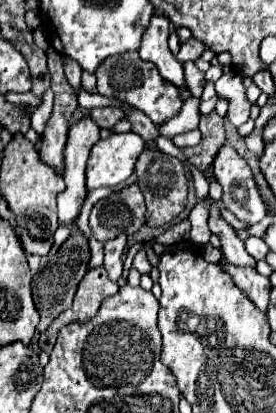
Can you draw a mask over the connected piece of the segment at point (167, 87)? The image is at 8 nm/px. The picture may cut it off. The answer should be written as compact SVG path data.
M129 51L123 55L115 55L105 59L105 63L97 69L97 93L99 95L107 95L107 97L117 97L129 105L133 105L135 109L143 111L157 127L163 125L165 121L169 121L171 117L175 117L181 111L183 99L179 97L179 91L175 85L167 83L157 67L149 61L141 61L139 53Z

